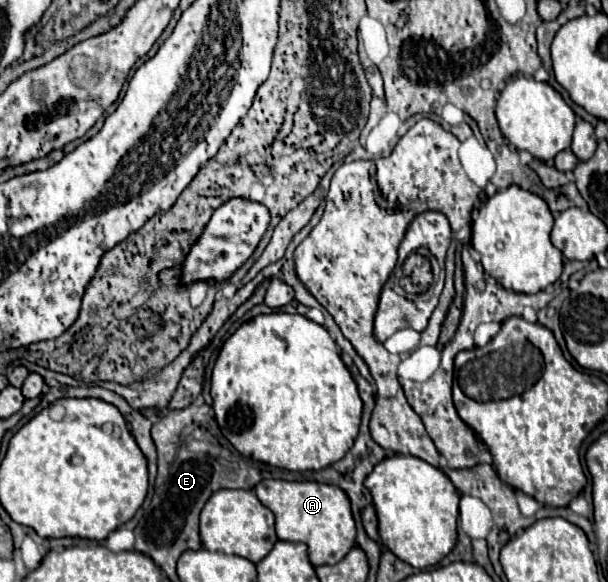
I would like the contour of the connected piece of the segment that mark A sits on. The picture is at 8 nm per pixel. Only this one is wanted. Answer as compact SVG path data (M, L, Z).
M261 480L255 494L263 506L275 514L275 530L279 540L303 542L309 548L313 566L337 564L355 546L355 520L351 502L345 492L333 484L319 482L287 482L287 480Z

